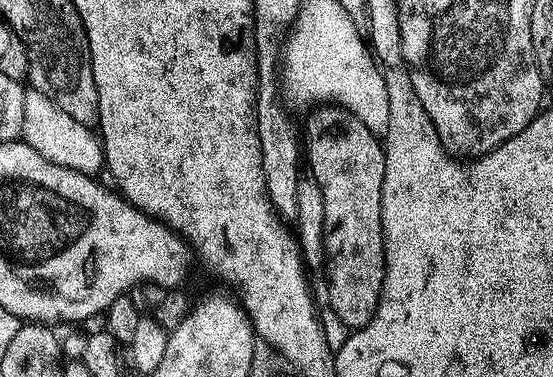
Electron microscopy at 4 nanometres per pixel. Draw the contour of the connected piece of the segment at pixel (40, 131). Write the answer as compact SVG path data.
M34 90L24 91L25 114L23 115L22 139L41 158L49 158L57 166L65 166L69 170L77 170L86 176L95 176L98 168L104 167L103 145L100 137L88 125L81 122L73 122L69 114L65 114L53 102L40 92Z

